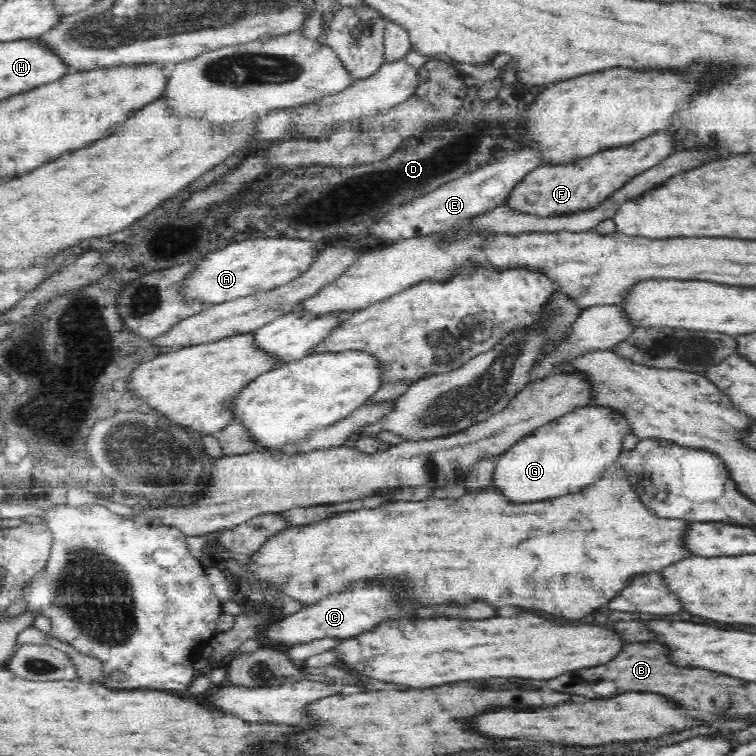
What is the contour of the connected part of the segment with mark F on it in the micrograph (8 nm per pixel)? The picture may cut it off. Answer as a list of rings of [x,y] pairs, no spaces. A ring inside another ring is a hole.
[[[658,132],[643,140],[629,145],[599,153],[580,160],[578,163],[562,168],[539,166],[529,172],[515,186],[505,199],[505,208],[509,212],[526,216],[537,216],[539,219],[562,218],[574,216],[580,212],[592,212],[606,203],[616,192],[626,187],[650,168],[657,167],[668,156],[674,153],[672,137]]]

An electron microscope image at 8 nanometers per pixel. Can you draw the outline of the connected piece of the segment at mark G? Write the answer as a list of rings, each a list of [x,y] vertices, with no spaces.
[[[585,407],[538,427],[494,461],[491,489],[510,504],[536,502],[576,492],[600,479],[602,472],[624,450],[622,437],[631,430],[611,412]]]

